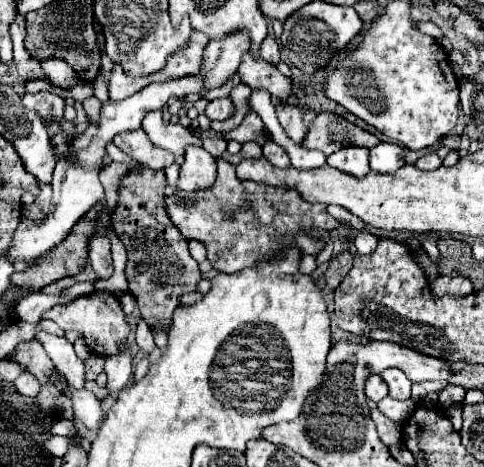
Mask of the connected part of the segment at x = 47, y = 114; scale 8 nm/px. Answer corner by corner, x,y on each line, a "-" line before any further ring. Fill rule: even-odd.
39,91
39,93
27,93
23,97
23,105
43,117
43,121
53,123
55,119
63,119
63,109
65,109
65,99
49,93
49,91

